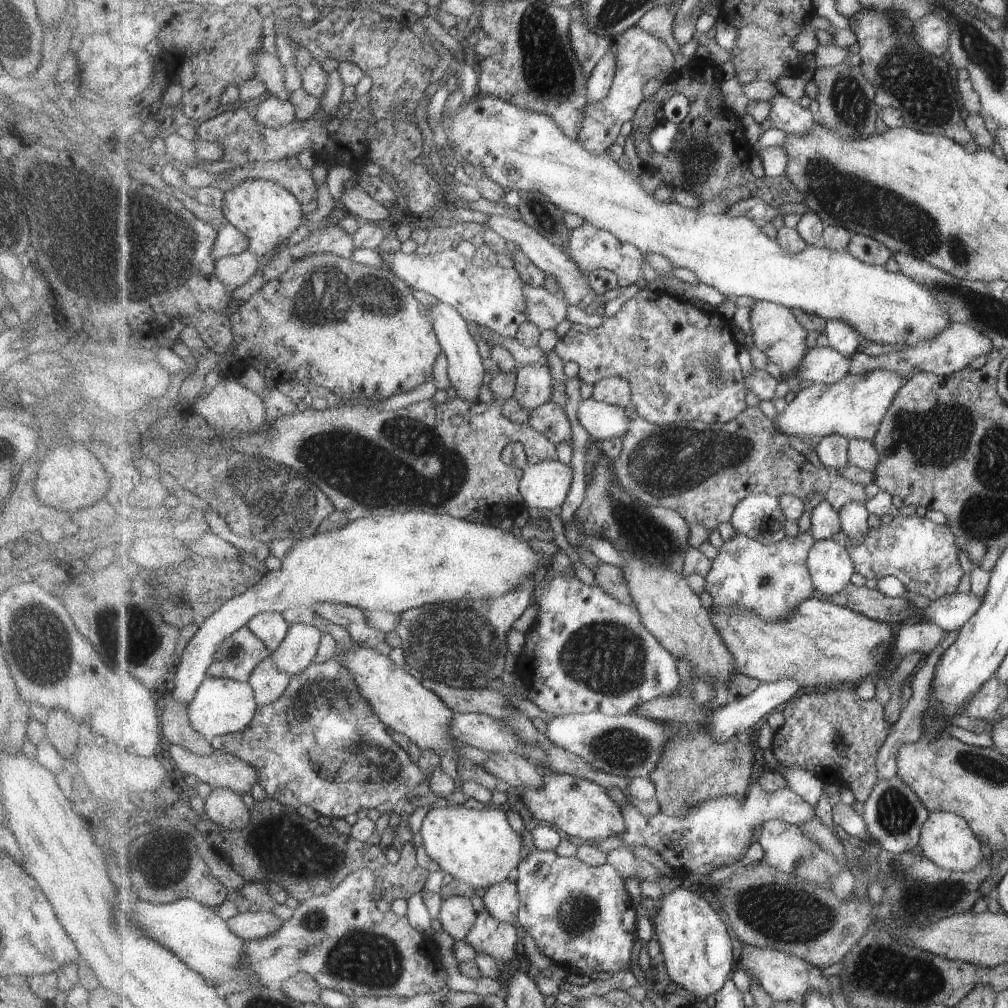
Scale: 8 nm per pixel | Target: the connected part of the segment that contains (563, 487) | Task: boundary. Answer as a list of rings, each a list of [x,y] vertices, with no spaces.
[[[545,460],[537,464],[528,463],[524,468],[520,490],[530,511],[559,511],[567,500],[573,468],[559,460]]]

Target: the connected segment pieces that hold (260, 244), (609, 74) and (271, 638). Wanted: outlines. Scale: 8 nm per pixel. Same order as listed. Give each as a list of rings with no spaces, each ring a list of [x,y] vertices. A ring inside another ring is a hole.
[[[245,179],[224,194],[221,208],[228,222],[249,238],[248,250],[258,256],[259,260],[275,249],[277,253],[281,251],[278,247],[285,243],[299,226],[306,224],[301,202],[294,192],[285,188],[281,182]]]
[[[613,41],[611,52],[597,64],[595,72],[588,79],[588,102],[601,102],[605,98],[609,98],[609,91],[614,83],[617,72],[617,47]]]
[[[279,612],[261,613],[248,622],[248,627],[267,645],[271,655],[281,646],[287,638],[291,623],[287,622]]]

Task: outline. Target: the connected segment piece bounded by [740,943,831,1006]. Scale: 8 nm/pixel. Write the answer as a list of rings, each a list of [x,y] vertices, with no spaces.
[[[745,943],[745,950],[740,954],[740,964],[743,964],[749,974],[755,974],[755,980],[763,986],[765,992],[775,1001],[795,1002],[805,1006],[807,996],[811,992],[821,992],[823,996],[829,996],[831,988],[829,987],[828,978],[823,976],[822,968],[813,965],[798,956],[785,954],[771,948],[757,948]]]

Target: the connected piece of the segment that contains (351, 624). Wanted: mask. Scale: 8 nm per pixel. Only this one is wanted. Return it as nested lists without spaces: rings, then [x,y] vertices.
[[[325,602],[325,604],[317,604],[317,608],[313,610],[317,616],[320,616],[328,622],[339,624],[345,628],[351,639],[357,644],[369,646],[377,652],[381,652],[383,656],[388,656],[391,652],[391,646],[387,644],[386,632],[379,632],[375,628],[369,628],[365,611],[351,605]]]

